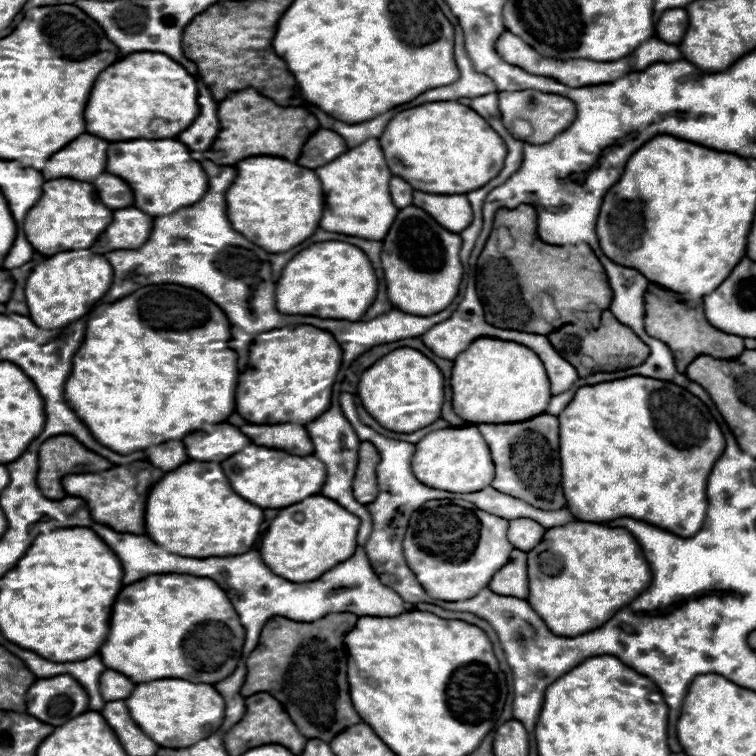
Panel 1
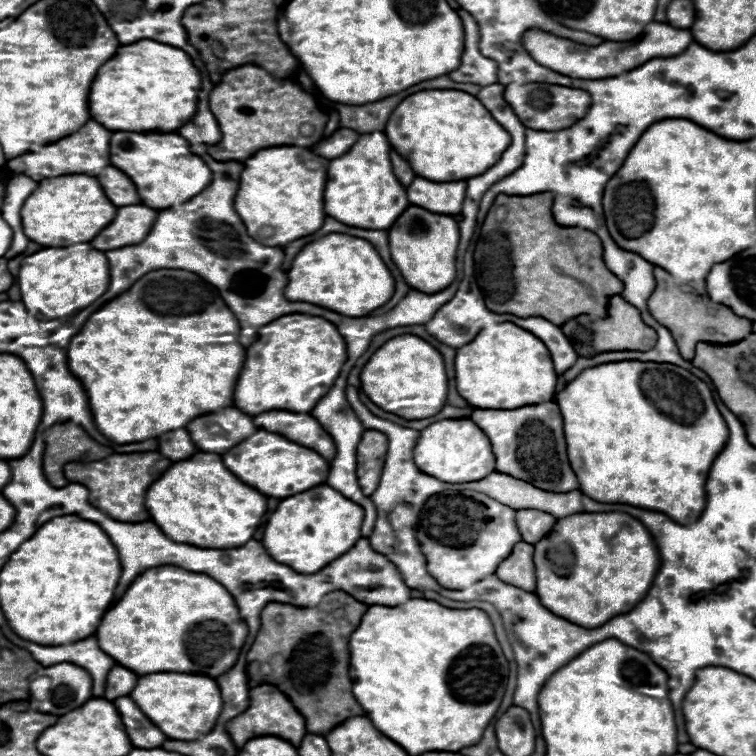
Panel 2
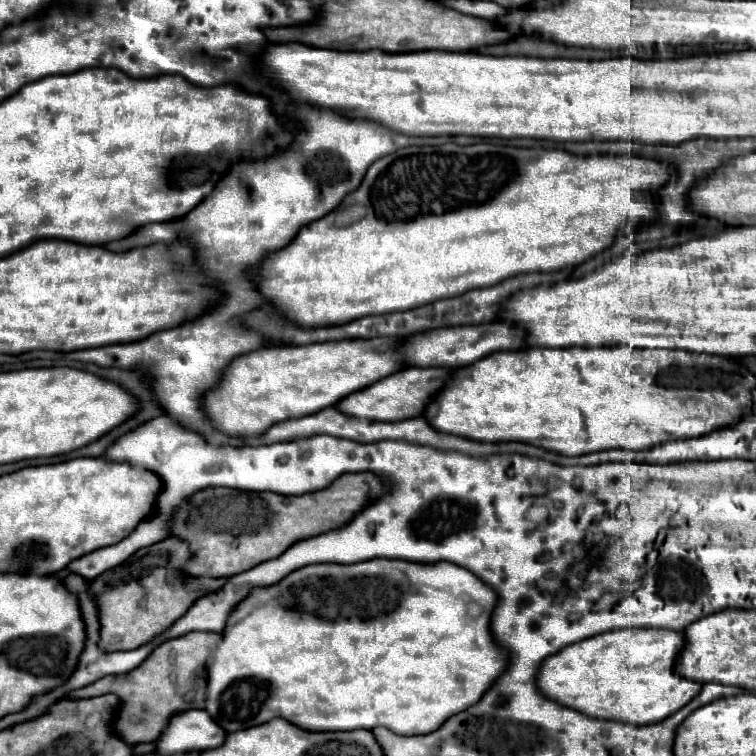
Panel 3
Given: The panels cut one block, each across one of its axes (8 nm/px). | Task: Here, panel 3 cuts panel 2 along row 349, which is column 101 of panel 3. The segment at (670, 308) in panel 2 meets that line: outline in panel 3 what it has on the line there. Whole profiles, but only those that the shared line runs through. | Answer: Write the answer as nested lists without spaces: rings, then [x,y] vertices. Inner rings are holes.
[[[192,632],[174,640],[162,642],[154,652],[134,670],[118,676],[104,676],[94,684],[68,692],[68,698],[92,698],[102,694],[118,696],[118,710],[114,718],[114,730],[126,744],[152,742],[160,736],[168,718],[176,712],[190,708],[204,708],[204,664],[210,656],[212,646],[220,634]],[[174,672],[174,678],[170,674]],[[188,700],[188,702],[186,702]],[[172,704],[172,712],[170,712]],[[156,718],[156,722],[154,722]]]

